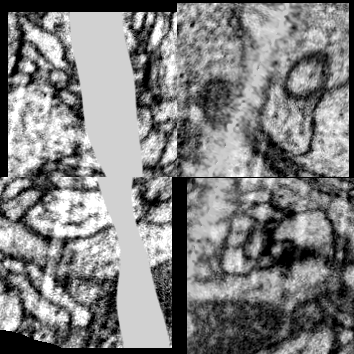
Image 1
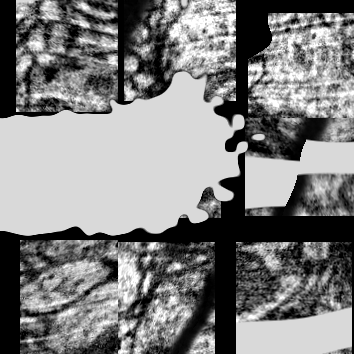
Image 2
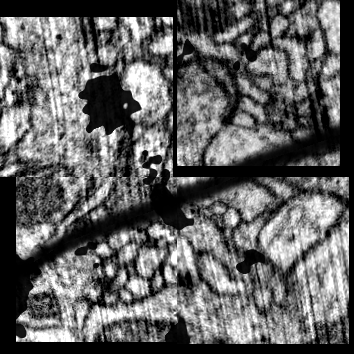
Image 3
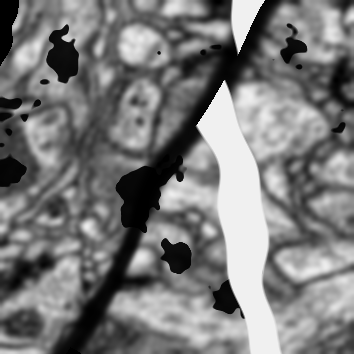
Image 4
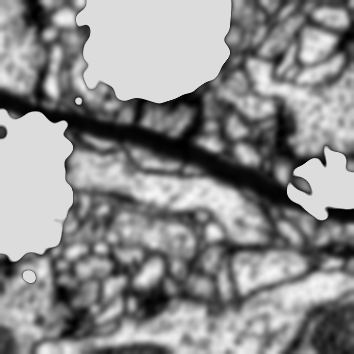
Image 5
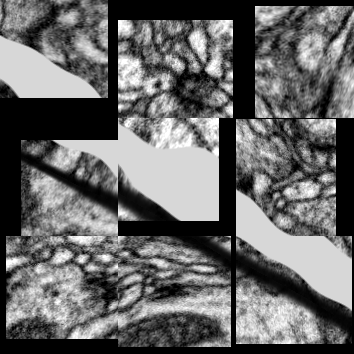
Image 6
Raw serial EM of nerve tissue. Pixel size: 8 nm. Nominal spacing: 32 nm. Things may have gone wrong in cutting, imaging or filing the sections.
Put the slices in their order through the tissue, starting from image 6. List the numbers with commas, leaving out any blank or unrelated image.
6, 5, 4, 3, 2, 1

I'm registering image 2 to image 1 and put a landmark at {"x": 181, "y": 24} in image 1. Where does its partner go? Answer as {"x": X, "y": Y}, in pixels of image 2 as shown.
{"x": 305, "y": 55}

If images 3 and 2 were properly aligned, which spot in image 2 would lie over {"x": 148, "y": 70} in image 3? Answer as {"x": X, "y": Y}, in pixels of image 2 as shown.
{"x": 129, "y": 255}

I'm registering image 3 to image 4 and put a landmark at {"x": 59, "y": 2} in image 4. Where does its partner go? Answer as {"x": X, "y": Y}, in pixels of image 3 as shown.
{"x": 42, "y": 62}

